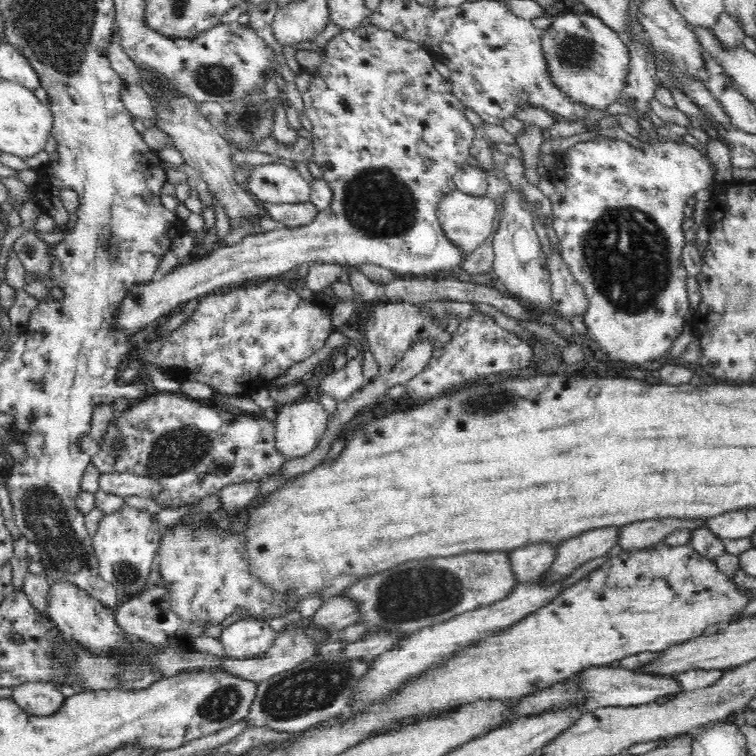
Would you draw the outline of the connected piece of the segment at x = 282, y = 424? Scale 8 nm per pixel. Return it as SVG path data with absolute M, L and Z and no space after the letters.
M314 394L284 404L269 415L275 424L275 446L288 459L312 452L326 432L330 418Z

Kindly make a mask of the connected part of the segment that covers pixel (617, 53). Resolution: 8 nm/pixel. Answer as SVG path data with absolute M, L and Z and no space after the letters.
M566 13L558 16L550 28L543 32L542 47L553 81L573 100L582 101L595 108L607 108L623 93L629 73L631 56L617 30L608 26L599 16L590 13Z

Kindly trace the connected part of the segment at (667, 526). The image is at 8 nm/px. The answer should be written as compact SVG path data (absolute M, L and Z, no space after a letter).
M702 519L686 520L645 520L644 522L632 522L616 530L616 542L623 551L642 550L658 544L676 530L685 528L691 531L694 528L705 526Z

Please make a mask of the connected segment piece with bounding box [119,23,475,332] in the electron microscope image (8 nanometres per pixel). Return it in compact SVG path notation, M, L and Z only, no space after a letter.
M363 24L359 27L345 30L339 35L331 38L327 46L324 48L325 57L321 65L311 76L308 89L301 94L303 103L305 104L305 115L312 123L311 134L313 136L312 146L314 148L314 161L323 172L323 180L326 181L334 193L332 204L323 211L317 213L312 222L296 228L278 228L262 233L246 235L238 244L232 246L216 245L208 256L202 256L199 259L191 258L183 264L179 264L171 273L164 275L161 281L152 281L147 285L140 285L131 290L127 294L125 301L121 306L119 316L119 324L128 332L132 330L141 331L149 324L158 322L162 316L179 309L192 298L198 296L209 295L210 293L222 292L244 284L246 280L258 280L258 278L278 277L279 274L286 274L289 270L296 270L302 264L312 266L317 264L329 265L350 265L359 266L363 264L373 264L392 269L398 277L407 276L433 276L434 270L440 268L453 269L455 266L463 262L464 256L460 253L460 249L456 248L442 233L438 217L436 217L436 208L440 198L444 198L444 194L451 193L456 190L453 176L460 170L469 158L469 149L474 137L472 124L466 117L466 107L460 102L460 99L454 94L450 81L446 81L438 70L434 69L434 59L432 55L424 49L424 47L412 43L398 35L388 31L380 30L374 25Z

